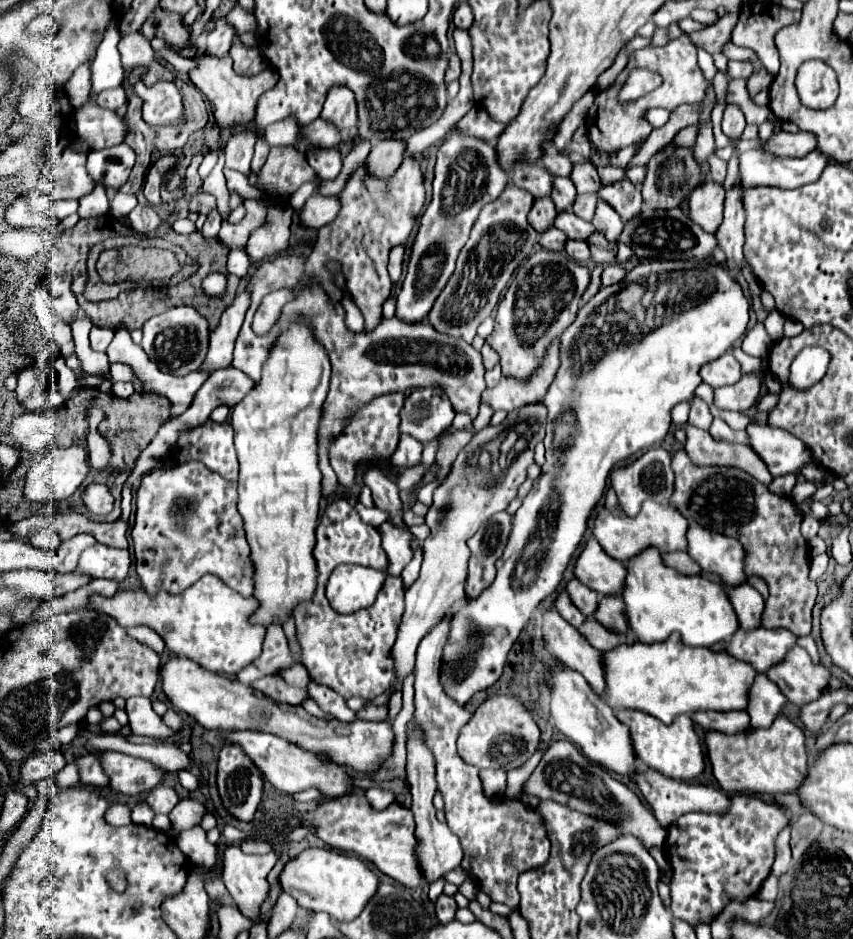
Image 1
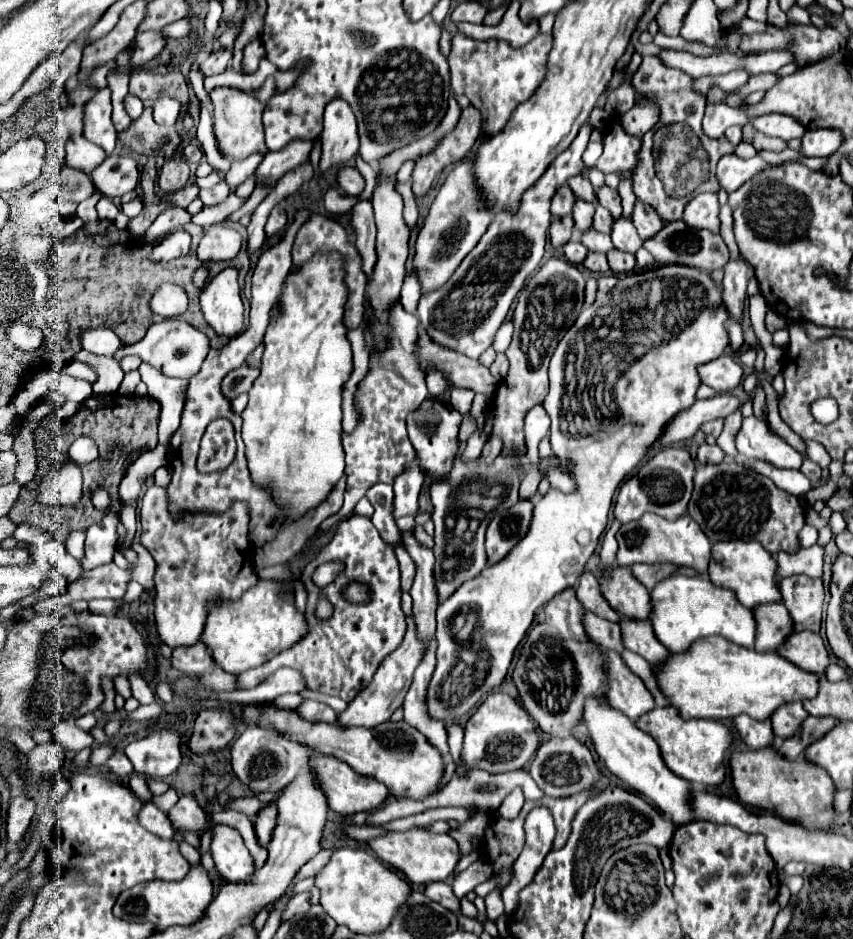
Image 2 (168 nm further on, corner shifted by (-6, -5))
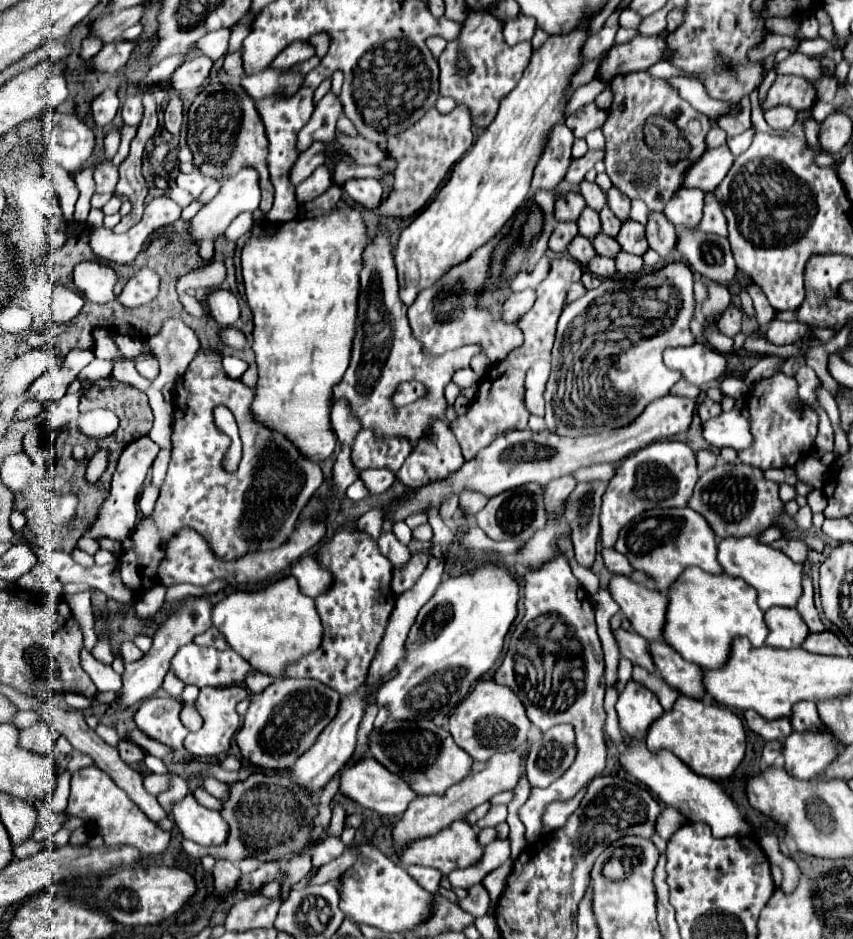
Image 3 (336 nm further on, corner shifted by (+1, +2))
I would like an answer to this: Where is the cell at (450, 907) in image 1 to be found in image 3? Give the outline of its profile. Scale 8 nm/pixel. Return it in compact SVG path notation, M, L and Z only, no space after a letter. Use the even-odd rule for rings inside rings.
M411 865L407 867L409 875L423 887L423 889L429 889L429 893L437 893L439 891L439 885L441 885L441 873L437 869L431 869L431 867L419 867L419 865Z

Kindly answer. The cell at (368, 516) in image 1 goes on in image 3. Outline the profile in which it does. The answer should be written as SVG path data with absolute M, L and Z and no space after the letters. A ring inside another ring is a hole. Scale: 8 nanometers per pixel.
M357 479L357 481L347 489L347 497L349 497L351 501L363 501L367 495L369 495L369 491L367 491L367 487L363 485L361 479Z

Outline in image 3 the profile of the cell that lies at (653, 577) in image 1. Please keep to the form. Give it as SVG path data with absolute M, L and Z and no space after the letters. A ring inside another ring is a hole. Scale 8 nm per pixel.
M689 567L669 587L663 639L691 663L717 669L727 661L733 637L747 637L753 647L761 647L767 633L763 611L755 601L755 589L741 579L729 575L709 575L697 567Z

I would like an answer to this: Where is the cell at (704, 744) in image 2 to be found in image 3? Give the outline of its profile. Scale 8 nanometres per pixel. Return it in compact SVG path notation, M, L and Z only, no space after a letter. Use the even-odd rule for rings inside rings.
M681 695L673 709L665 711L659 721L649 727L645 743L649 751L665 749L675 753L681 761L685 761L685 765L703 777L725 779L745 755L745 729L741 719L731 709Z

